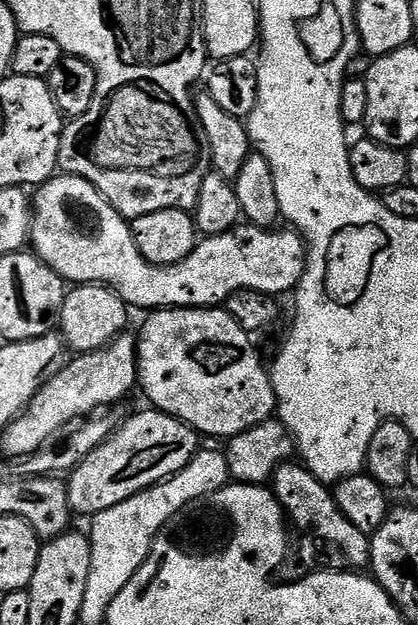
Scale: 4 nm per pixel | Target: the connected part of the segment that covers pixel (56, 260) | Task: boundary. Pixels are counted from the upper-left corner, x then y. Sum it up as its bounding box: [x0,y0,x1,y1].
[30,173,307,312]

